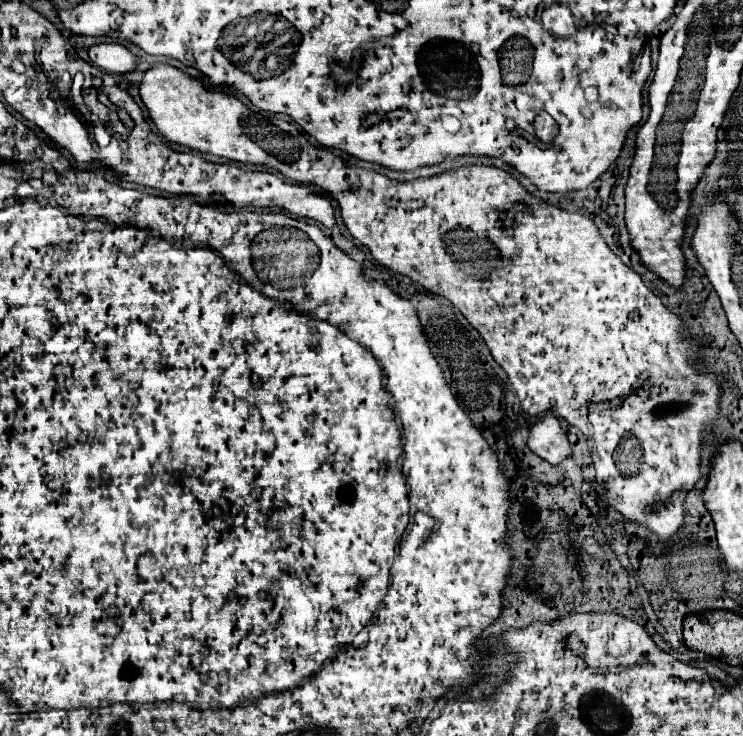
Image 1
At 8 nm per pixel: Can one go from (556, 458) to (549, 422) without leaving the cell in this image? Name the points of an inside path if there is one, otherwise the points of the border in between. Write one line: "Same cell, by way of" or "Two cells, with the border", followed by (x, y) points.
Same cell, by way of (557, 440)

